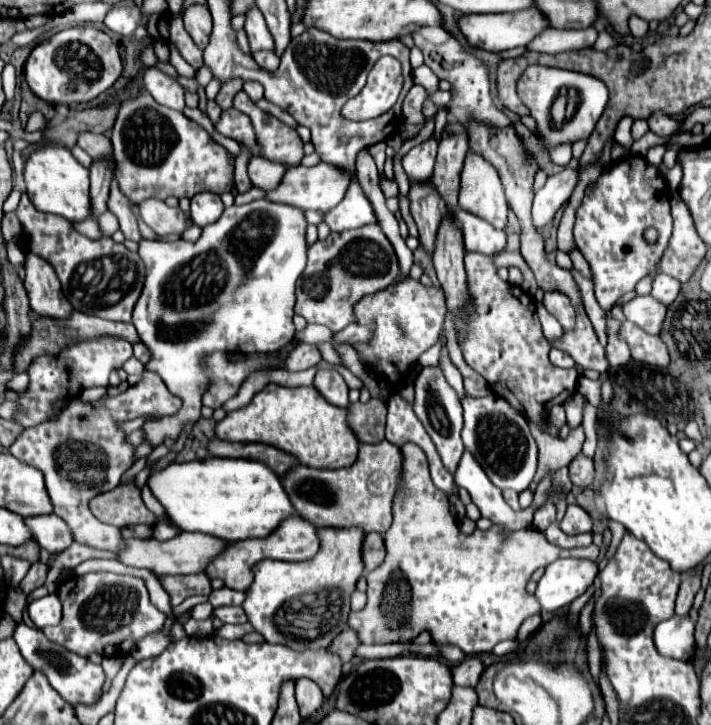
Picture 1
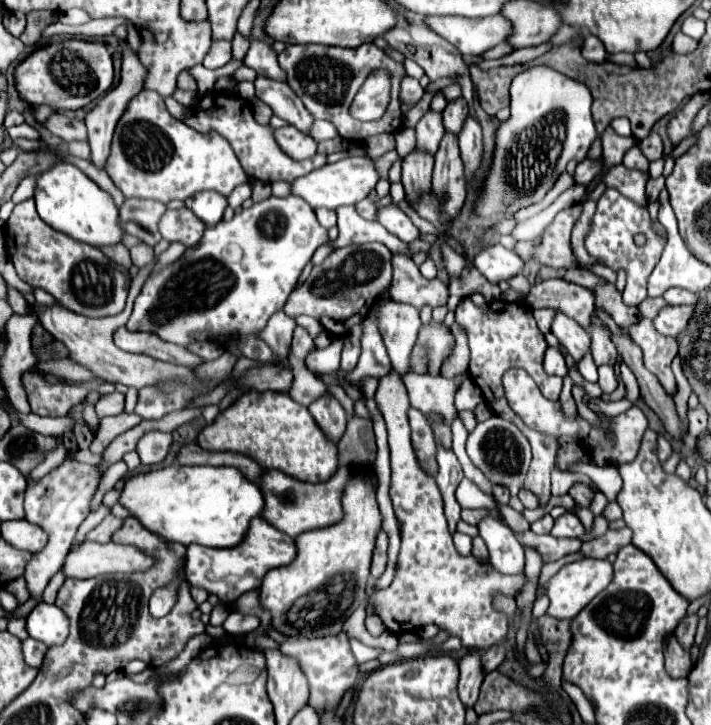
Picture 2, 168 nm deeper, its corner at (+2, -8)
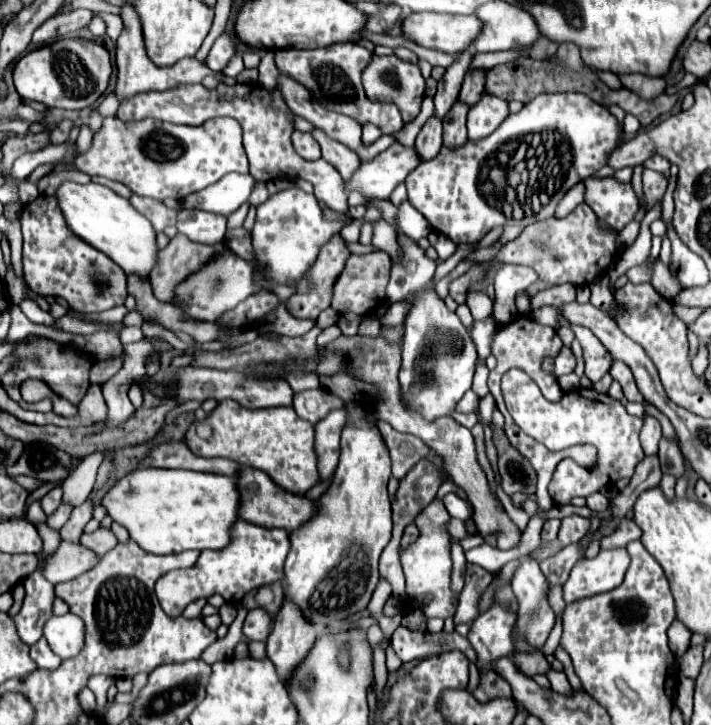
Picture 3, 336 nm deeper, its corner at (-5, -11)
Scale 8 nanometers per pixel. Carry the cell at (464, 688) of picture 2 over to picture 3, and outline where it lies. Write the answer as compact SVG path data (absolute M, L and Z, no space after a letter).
M494 603L488 611L480 613L468 633L468 641L478 653L478 667L486 667L492 659L510 655L514 651L510 631L516 623L516 613L504 605Z

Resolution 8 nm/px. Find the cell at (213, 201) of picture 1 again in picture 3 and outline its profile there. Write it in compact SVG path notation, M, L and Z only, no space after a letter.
M228 173L218 183L206 187L204 191L192 193L182 201L186 209L202 209L218 215L234 213L242 203L248 201L252 189L256 187L256 179L252 175Z

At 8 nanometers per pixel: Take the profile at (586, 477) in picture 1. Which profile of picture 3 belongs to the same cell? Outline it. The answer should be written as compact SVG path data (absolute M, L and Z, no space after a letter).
M602 493L590 495L590 497L586 497L586 501L588 501L588 507L592 511L606 511L606 507L608 507L608 499Z

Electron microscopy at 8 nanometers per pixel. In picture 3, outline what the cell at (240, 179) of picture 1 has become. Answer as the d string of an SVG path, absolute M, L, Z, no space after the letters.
M244 203L238 211L234 211L230 217L228 217L228 229L236 229L244 223L246 219L246 213L248 213L248 203Z

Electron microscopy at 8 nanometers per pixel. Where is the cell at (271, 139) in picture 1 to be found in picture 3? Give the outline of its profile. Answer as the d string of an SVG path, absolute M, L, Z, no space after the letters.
M296 131L292 135L292 143L294 143L294 149L300 157L312 161L312 159L320 159L320 145L316 143L316 139L312 137L312 133L302 133L302 131Z

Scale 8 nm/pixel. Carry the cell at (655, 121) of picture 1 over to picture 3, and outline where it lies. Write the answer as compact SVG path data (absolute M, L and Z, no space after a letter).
M654 155L654 157L650 157L648 161L644 161L644 167L654 169L654 171L658 171L658 173L666 173L666 171L670 169L670 161L664 159L664 157L660 157L660 155Z

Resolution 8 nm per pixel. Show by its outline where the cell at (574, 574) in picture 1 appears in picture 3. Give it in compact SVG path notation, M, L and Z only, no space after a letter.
M600 549L594 559L582 557L564 583L564 601L572 603L576 599L612 591L622 583L628 565L630 555L626 549Z

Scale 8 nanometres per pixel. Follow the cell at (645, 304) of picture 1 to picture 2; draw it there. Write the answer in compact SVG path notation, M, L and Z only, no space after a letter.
M665 306L653 318L653 326L663 336L677 336L681 328L685 328L691 314L693 306Z

